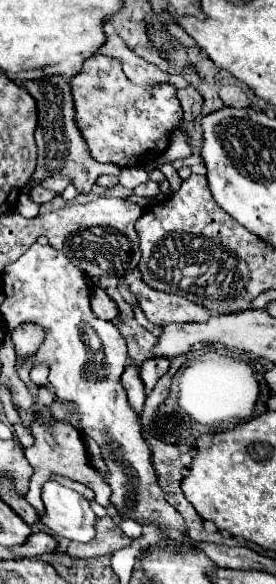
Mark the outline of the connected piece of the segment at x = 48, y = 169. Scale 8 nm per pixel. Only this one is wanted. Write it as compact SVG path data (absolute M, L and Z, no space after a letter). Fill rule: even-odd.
M47 77L41 81L27 81L25 89L35 97L37 109L39 109L39 125L35 131L35 141L39 147L39 159L37 159L37 169L33 177L27 181L23 189L29 189L31 183L41 183L51 175L61 175L69 177L71 185L77 189L79 195L89 195L91 187L95 185L97 177L101 173L119 173L121 167L113 163L97 163L91 159L85 139L81 137L77 125L75 125L75 107L73 107L73 97L71 97L71 87L67 77ZM63 93L63 95L61 95Z

